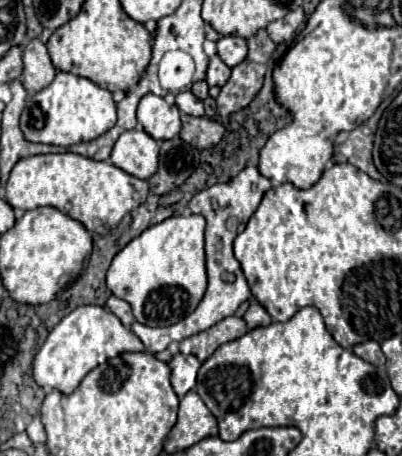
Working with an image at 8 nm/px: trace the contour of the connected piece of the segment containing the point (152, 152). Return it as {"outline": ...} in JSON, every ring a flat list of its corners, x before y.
{"outline":[[132,129,118,137,110,161,138,179,148,179,158,171,158,151,156,139,144,129]]}

